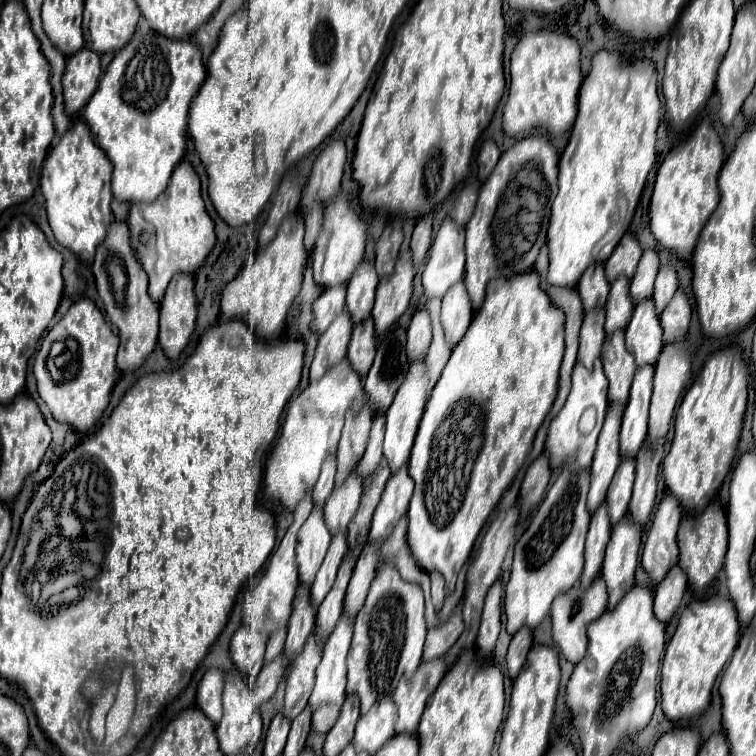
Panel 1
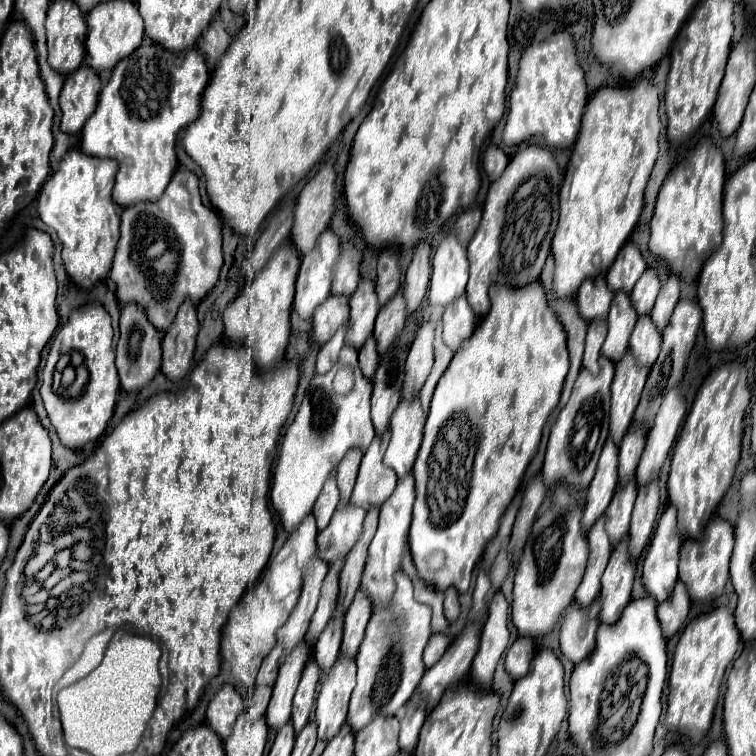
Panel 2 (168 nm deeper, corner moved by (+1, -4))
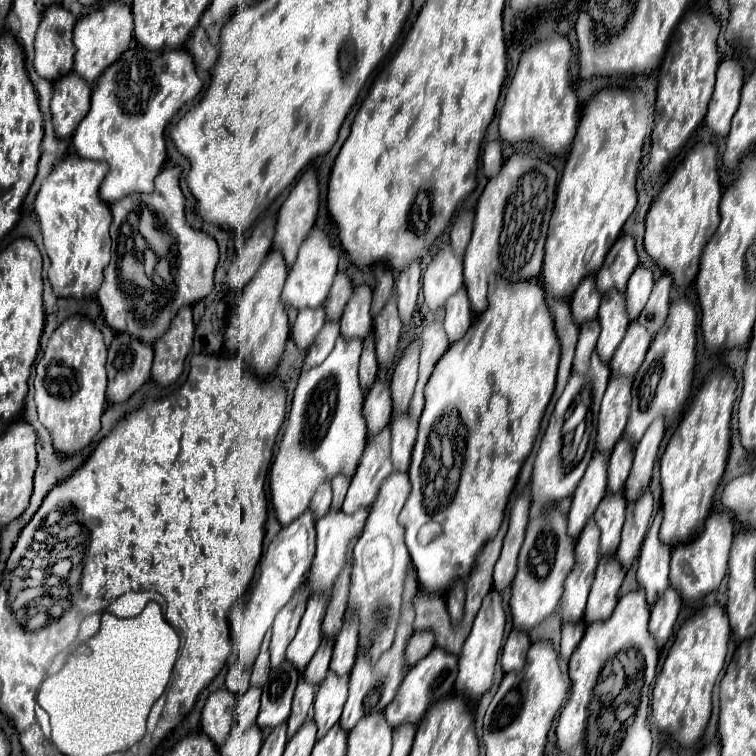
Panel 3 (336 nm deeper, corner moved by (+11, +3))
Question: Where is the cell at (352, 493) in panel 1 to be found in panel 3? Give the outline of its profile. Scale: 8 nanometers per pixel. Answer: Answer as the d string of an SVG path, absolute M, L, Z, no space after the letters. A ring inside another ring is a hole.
M359 508L355 514L345 514L345 512L327 512L325 516L321 516L315 524L317 530L317 552L315 552L315 560L311 564L309 570L309 590L313 592L325 592L331 594L331 588L345 564L345 552L347 552L347 544L351 538L361 536L365 520L367 520L367 510Z

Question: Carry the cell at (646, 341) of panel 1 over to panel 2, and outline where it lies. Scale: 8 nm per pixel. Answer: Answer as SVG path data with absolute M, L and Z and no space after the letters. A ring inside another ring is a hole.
M649 315L639 317L635 331L629 339L629 351L639 363L639 367L651 367L659 355L661 347L661 333L657 331L655 323L651 323Z

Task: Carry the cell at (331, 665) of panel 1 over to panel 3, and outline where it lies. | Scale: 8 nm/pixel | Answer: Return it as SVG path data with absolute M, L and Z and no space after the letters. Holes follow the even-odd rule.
M329 670L329 676L319 684L317 694L315 694L315 724L317 724L317 736L323 736L329 732L333 724L339 722L343 704L347 700L347 688L349 688L349 678L341 678L335 672Z

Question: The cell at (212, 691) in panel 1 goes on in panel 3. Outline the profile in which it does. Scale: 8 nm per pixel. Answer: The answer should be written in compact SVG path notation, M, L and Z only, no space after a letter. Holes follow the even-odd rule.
M221 688L217 692L211 692L203 712L201 712L201 728L203 732L217 744L225 744L227 734L233 724L233 712L235 712L237 696L231 694L227 688Z

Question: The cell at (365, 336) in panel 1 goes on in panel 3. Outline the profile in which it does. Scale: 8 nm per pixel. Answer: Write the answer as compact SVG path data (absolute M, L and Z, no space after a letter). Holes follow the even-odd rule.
M369 334L363 340L363 352L361 352L361 362L359 362L359 382L363 392L367 392L377 376L377 358L375 358L375 344L373 344L373 334Z

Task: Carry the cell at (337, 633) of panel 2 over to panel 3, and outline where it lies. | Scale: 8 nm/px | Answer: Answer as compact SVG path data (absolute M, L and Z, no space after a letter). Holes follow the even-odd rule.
M323 636L321 644L319 644L319 648L317 648L317 652L315 652L315 656L311 658L309 666L307 666L305 672L303 672L303 678L305 678L307 682L319 684L319 682L325 678L325 674L327 674L327 670L329 670L331 652L333 652L333 642L329 642L329 640Z

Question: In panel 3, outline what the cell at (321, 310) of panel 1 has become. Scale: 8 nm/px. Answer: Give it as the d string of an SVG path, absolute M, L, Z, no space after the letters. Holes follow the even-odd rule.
M305 308L305 310L299 310L297 314L297 320L291 328L291 334L295 338L295 344L299 350L307 350L315 336L319 334L319 330L323 328L323 324L327 322L327 316L325 316L325 308Z

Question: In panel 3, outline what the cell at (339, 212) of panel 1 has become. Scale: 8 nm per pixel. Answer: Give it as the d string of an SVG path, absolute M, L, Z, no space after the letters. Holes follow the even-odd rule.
M337 272L335 280L333 280L333 288L329 290L329 296L325 300L325 310L327 310L329 320L339 320L341 318L343 308L349 300L351 292L353 292L353 286L351 286L351 280L347 278L347 274Z

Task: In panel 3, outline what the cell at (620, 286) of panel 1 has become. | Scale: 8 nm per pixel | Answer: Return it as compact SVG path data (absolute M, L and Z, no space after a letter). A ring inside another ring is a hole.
M611 288L603 294L599 308L599 326L601 334L597 340L597 352L605 364L613 358L617 344L621 344L621 336L625 336L625 328L629 326L629 316L625 308L625 296Z

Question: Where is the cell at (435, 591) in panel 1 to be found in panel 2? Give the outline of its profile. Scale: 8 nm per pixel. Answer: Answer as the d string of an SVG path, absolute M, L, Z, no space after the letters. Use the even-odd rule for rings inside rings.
M449 587L445 591L445 617L449 619L449 623L455 623L457 617L461 613L461 607L459 607L459 593L455 587Z

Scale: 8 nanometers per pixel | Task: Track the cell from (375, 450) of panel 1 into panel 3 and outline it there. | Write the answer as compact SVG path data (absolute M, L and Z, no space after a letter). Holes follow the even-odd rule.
M389 428L381 430L377 436L369 436L357 472L347 490L343 512L353 514L357 508L369 508L375 502L379 486L393 472L389 452Z

